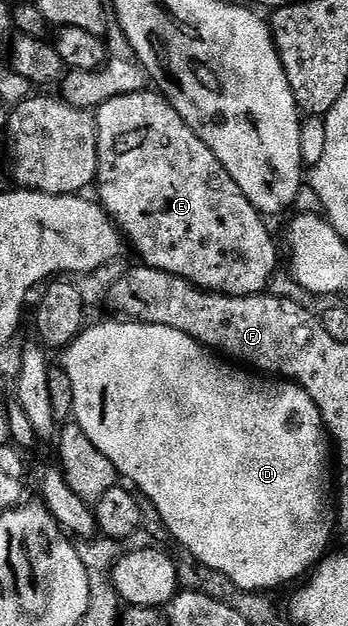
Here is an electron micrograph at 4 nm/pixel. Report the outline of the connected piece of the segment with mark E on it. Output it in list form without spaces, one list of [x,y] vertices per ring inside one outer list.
[[[157,91],[123,94],[98,106],[95,109],[95,116],[97,119],[95,189],[101,192],[99,203],[105,208],[106,213],[117,222],[117,227],[121,230],[124,240],[128,244],[129,241],[133,244],[134,251],[141,256],[138,258],[153,269],[167,271],[171,275],[187,279],[191,284],[210,293],[226,293],[232,297],[250,297],[256,293],[266,292],[269,289],[269,281],[279,269],[277,245],[273,242],[272,231],[265,226],[266,218],[251,203],[251,199],[247,199],[247,195],[243,195],[243,191],[239,191],[239,183],[235,183],[235,179],[231,179],[231,175],[227,175],[227,167],[223,167],[223,163],[219,163],[219,159],[215,159],[215,151],[211,151],[211,147],[207,147],[207,143],[203,143],[203,139],[199,139],[193,134],[191,127],[187,127],[187,123],[179,115],[179,111],[175,111],[175,107],[171,107],[168,99],[162,97]]]

